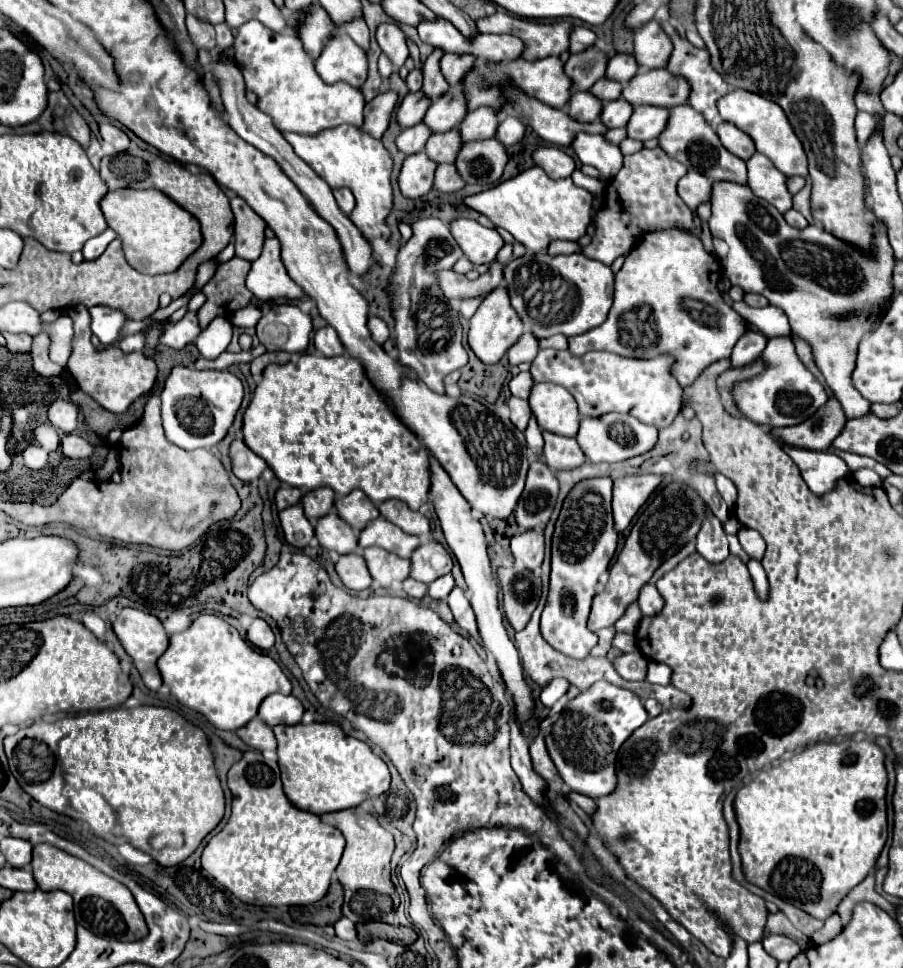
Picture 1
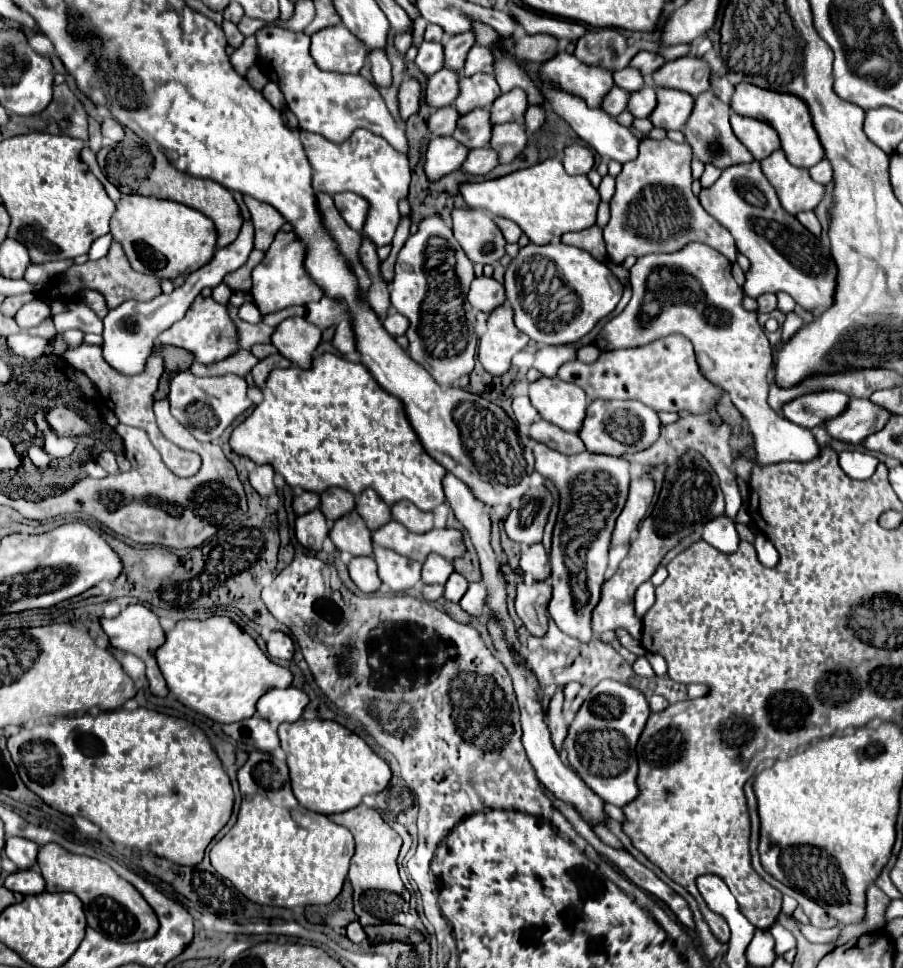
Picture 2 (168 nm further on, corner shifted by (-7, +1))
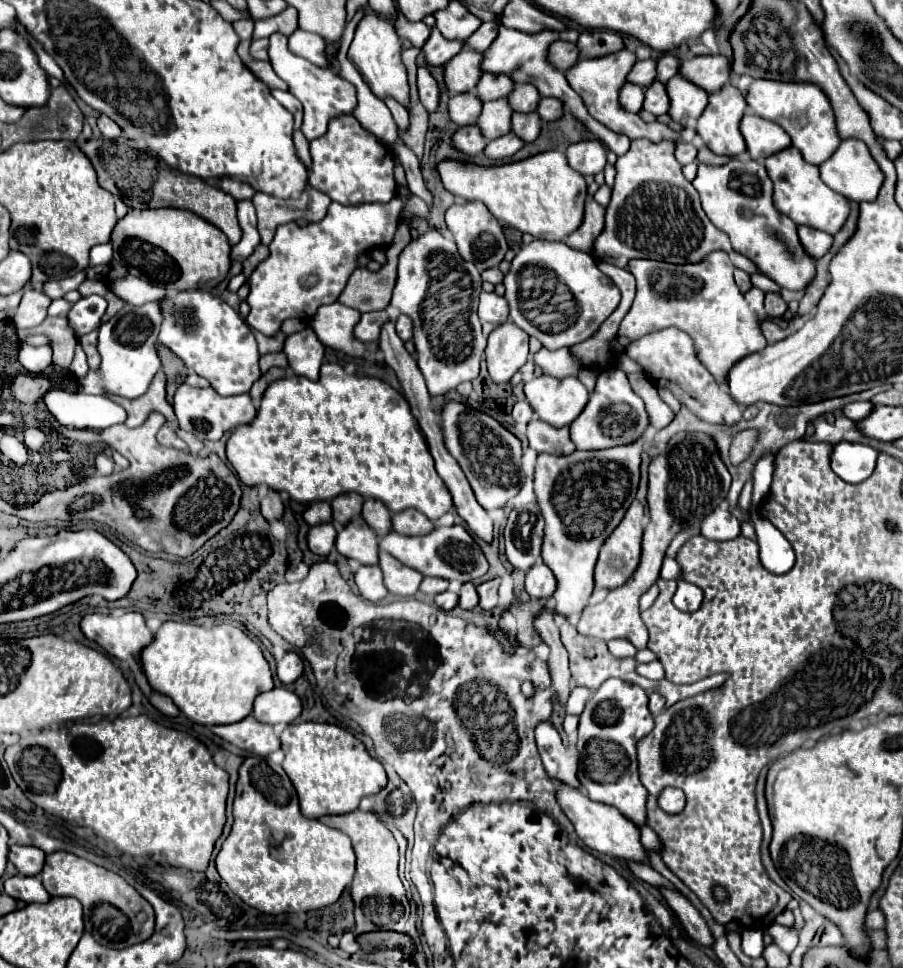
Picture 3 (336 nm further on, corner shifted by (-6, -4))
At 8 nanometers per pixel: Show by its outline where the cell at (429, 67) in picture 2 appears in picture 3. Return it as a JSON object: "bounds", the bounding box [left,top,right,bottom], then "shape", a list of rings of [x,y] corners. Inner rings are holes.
{"bounds":[422,29,464,67],"shape":[[[432,29],[430,39],[426,41],[426,45],[422,47],[422,53],[426,55],[426,63],[432,67],[444,65],[448,63],[456,53],[460,53],[464,47],[462,41],[448,41],[440,35],[438,29]]]}

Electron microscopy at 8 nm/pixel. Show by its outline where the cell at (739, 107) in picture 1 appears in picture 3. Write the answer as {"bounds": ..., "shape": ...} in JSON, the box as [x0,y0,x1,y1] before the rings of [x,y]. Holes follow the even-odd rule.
{"bounds":[746,79,840,165],"shape":[[[756,79],[746,91],[746,103],[750,111],[758,117],[770,119],[778,123],[784,131],[788,131],[792,139],[792,147],[796,147],[810,165],[820,165],[826,161],[834,149],[840,145],[840,139],[836,135],[834,125],[834,113],[830,109],[830,103],[826,95],[812,83],[778,83],[778,81],[764,81]]]}

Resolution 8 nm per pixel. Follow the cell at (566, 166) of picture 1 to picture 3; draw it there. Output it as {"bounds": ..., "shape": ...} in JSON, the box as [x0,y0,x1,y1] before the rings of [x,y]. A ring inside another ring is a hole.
{"bounds":[566,141,606,175],"shape":[[[580,141],[568,147],[566,157],[580,175],[596,175],[606,165],[606,147],[600,141]]]}

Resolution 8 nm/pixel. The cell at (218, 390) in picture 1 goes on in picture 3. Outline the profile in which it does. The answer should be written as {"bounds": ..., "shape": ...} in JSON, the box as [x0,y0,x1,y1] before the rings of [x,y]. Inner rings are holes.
{"bounds":[172,383,256,441],"shape":[[[182,383],[178,387],[178,391],[174,395],[172,407],[174,407],[174,413],[176,413],[176,419],[178,419],[180,429],[190,431],[200,441],[206,441],[206,439],[218,441],[224,433],[228,433],[236,425],[250,423],[254,419],[254,415],[256,415],[256,409],[254,409],[248,393],[234,395],[234,397],[222,397],[212,387],[198,389],[198,387],[190,387],[186,383]]]}

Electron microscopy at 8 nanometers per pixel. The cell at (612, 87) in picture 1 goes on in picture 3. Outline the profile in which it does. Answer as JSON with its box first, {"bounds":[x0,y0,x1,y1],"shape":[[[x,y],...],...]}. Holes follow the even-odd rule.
{"bounds":[626,59,656,87],"shape":[[[638,59],[638,63],[634,63],[634,71],[626,75],[626,83],[642,83],[642,87],[648,87],[654,81],[654,67],[656,67],[654,59],[648,61]]]}

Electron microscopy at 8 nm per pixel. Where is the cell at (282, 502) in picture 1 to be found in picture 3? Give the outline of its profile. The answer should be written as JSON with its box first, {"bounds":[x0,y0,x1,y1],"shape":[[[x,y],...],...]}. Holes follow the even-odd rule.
{"bounds":[302,501,332,525],"shape":[[[316,501],[316,503],[310,503],[308,509],[302,513],[304,521],[308,525],[318,525],[318,523],[328,523],[332,521],[332,509],[328,503],[324,501]]]}

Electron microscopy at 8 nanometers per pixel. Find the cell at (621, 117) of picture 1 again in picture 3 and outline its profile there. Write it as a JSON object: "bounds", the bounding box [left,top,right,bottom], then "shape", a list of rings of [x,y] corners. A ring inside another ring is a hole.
{"bounds":[642,83,668,115],"shape":[[[652,83],[646,87],[646,99],[642,109],[650,111],[652,115],[664,115],[668,111],[668,97],[664,91],[664,83]]]}

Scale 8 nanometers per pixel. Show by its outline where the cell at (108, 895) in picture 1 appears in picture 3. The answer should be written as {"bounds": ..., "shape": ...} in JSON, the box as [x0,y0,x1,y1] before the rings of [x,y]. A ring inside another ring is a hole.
{"bounds":[40,851,154,949],"shape":[[[66,851],[50,853],[40,875],[44,889],[52,897],[76,897],[82,903],[86,933],[90,933],[100,945],[124,949],[150,939],[154,933],[152,905],[120,875]]]}

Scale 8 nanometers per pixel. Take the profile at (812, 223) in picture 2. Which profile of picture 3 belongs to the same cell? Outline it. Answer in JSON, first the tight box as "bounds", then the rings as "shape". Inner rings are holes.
{"bounds":[798,227,832,259],"shape":[[[798,227],[798,235],[800,235],[800,241],[806,247],[806,251],[810,255],[814,255],[816,259],[820,259],[832,245],[832,235],[818,231],[814,227]]]}

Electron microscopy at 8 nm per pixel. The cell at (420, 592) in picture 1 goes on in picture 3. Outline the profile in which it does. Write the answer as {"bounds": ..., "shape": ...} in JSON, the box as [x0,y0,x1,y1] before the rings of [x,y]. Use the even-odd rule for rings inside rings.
{"bounds":[434,591,458,611],"shape":[[[444,591],[444,593],[440,593],[440,595],[434,597],[434,603],[436,603],[440,609],[450,611],[450,609],[454,609],[454,607],[458,605],[458,593],[454,593],[454,591]]]}

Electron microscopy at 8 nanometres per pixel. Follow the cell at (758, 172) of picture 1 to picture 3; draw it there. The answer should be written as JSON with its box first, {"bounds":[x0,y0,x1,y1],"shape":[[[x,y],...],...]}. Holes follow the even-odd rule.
{"bounds":[764,147,850,235],"shape":[[[786,147],[766,157],[764,167],[774,183],[774,207],[784,215],[788,215],[796,225],[808,225],[808,227],[826,231],[830,235],[834,235],[844,225],[850,211],[846,197],[826,187],[820,179],[818,167],[806,163],[800,151],[796,151],[794,147]]]}

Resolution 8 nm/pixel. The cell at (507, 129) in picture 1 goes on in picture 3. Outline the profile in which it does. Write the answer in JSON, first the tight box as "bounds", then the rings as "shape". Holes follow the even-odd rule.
{"bounds":[536,99,564,121],"shape":[[[542,99],[542,101],[538,103],[536,113],[538,113],[538,117],[540,117],[542,121],[556,121],[556,119],[562,117],[564,107],[562,107],[562,103],[560,103],[558,99]]]}

